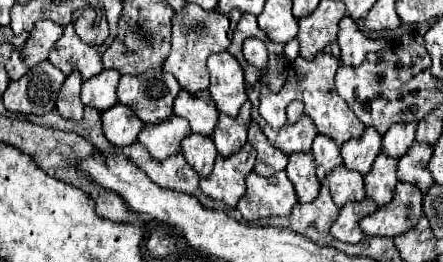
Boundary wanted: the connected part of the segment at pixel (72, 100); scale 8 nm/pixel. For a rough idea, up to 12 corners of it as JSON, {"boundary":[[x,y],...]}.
{"boundary":[[73,72],[59,92],[57,110],[71,120],[83,120],[79,98],[81,74]]}

